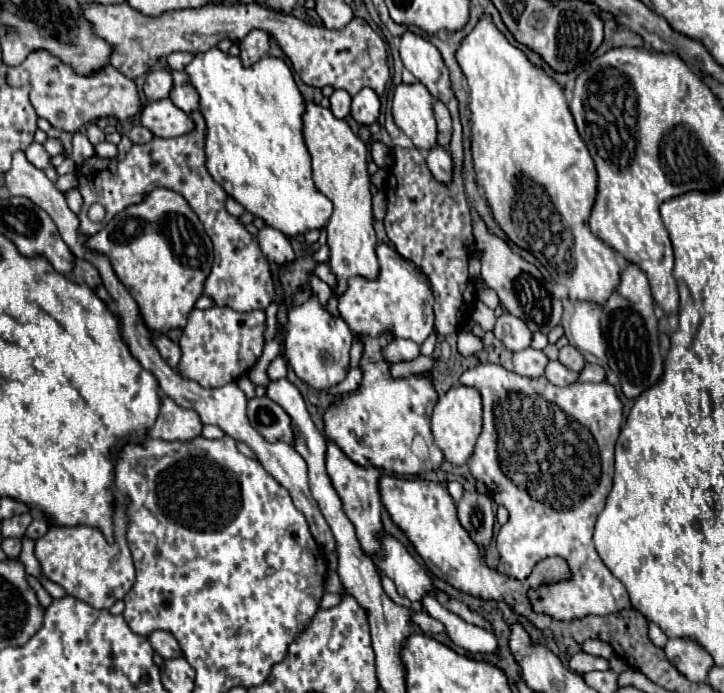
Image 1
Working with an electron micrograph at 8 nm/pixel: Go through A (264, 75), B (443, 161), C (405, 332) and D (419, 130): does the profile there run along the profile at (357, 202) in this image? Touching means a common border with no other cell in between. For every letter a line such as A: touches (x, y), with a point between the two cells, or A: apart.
A: touches (311, 168)
B: apart
C: touches (364, 277)
D: apart

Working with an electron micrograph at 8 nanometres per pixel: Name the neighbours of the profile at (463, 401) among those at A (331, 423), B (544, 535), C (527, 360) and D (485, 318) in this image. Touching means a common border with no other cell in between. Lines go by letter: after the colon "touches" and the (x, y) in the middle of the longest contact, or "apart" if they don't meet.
A: touches (432, 431)
B: touches (481, 416)
C: apart
D: apart

